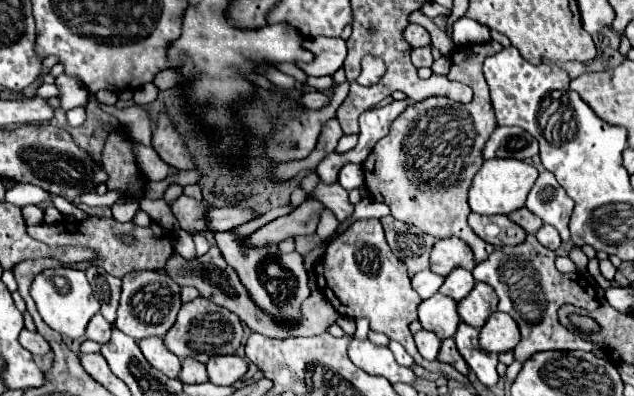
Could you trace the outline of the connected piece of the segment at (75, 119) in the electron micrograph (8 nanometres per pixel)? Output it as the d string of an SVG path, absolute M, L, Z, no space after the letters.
M75 107L75 109L69 109L69 111L67 111L67 123L69 123L71 127L79 127L79 125L83 125L85 117L87 117L85 107Z

